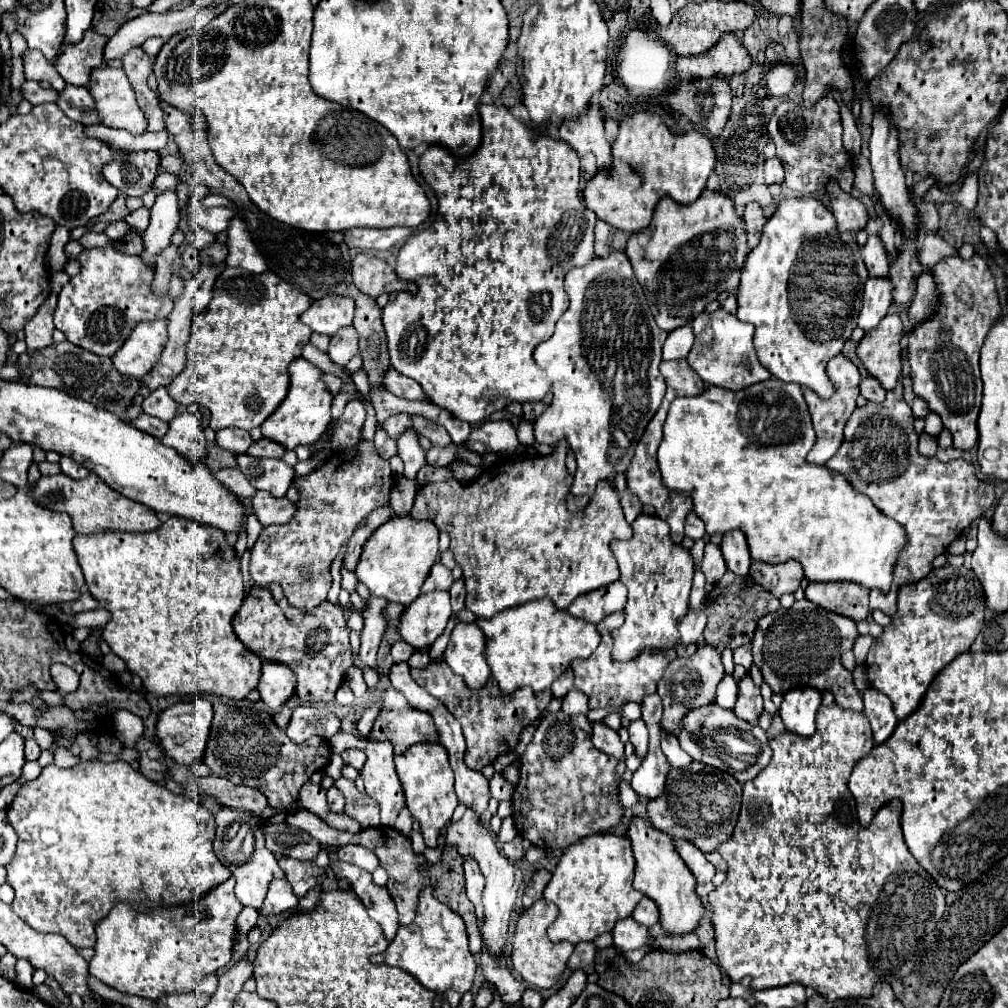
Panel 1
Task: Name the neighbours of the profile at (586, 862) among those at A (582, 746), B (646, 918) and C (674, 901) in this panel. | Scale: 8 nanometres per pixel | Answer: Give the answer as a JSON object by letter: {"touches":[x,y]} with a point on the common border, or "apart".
{"A":{"touches":[584,837]},"B":{"touches":[636,905]},"C":{"touches":[635,865]}}

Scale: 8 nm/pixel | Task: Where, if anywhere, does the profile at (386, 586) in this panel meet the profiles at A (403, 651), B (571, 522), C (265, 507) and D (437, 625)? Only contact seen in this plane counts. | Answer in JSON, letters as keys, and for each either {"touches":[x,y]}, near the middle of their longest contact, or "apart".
{"A":"apart","B":{"touches":[426,519]},"C":"apart","D":{"touches":[413,600]}}

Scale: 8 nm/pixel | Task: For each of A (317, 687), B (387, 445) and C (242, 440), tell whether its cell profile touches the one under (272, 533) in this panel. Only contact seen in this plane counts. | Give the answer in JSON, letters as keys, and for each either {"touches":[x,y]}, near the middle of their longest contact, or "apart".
{"A":{"touches":[298,607]},"B":{"touches":[378,452]},"C":"apart"}

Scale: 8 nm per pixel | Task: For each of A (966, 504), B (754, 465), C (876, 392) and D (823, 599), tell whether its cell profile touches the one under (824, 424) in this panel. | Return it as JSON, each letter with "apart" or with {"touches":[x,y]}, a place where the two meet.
{"A":{"touches":[842,439]},"B":{"touches":[813,429]},"C":{"touches":[859,387]},"D":"apart"}

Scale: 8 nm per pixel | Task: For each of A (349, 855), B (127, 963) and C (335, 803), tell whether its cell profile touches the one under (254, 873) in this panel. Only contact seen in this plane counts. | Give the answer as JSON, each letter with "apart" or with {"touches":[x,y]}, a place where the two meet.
{"A":"apart","B":{"touches":[234,892]},"C":"apart"}

